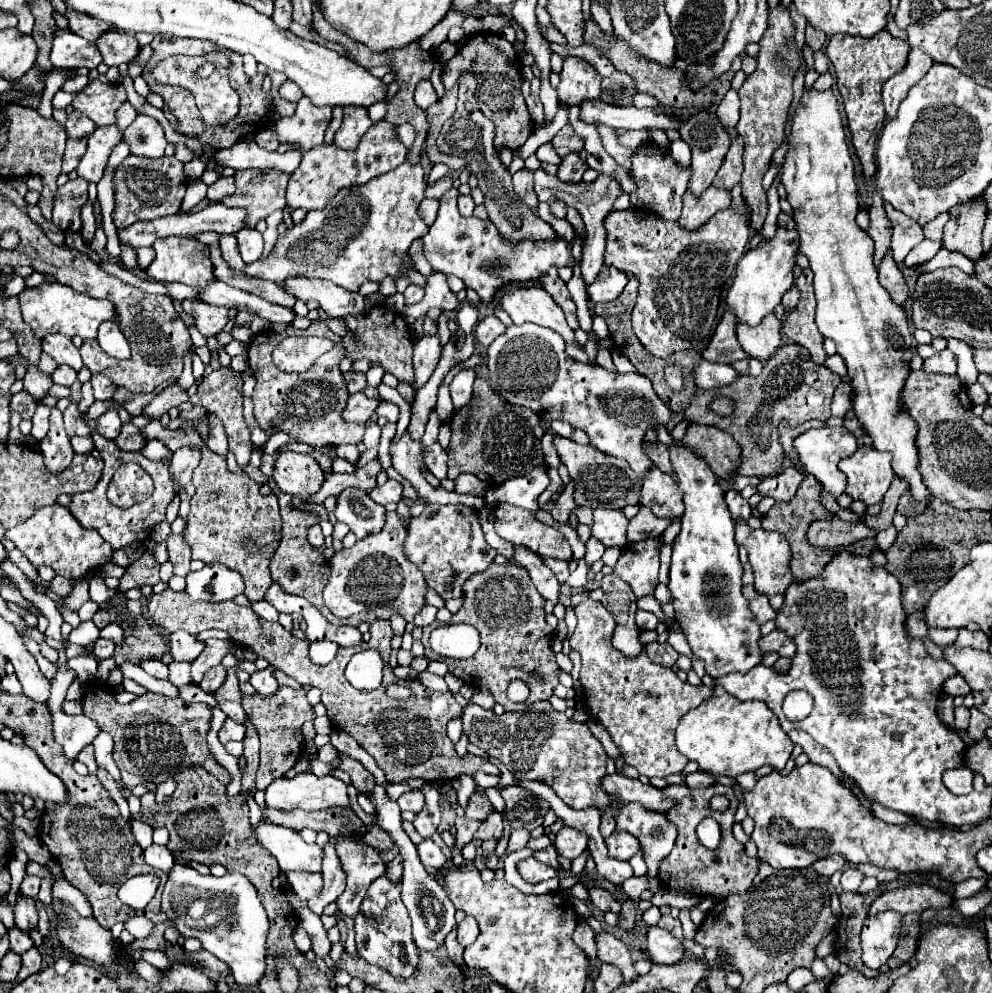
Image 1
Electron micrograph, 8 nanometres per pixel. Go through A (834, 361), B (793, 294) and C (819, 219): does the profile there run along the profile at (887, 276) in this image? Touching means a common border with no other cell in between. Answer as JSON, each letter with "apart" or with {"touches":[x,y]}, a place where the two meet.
{"A":"apart","B":"apart","C":{"touches":[886,290]}}

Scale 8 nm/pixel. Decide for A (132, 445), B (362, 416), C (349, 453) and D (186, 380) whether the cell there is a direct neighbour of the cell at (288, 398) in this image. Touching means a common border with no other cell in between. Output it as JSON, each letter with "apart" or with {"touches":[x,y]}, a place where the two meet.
{"A":"apart","B":{"touches":[343,418]},"C":{"touches":[346,443]},"D":"apart"}

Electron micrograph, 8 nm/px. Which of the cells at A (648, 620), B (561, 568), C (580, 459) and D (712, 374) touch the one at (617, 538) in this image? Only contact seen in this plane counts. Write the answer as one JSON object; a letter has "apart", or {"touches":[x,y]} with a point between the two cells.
{"A":"apart","B":"apart","C":{"touches":[607,508]},"D":"apart"}

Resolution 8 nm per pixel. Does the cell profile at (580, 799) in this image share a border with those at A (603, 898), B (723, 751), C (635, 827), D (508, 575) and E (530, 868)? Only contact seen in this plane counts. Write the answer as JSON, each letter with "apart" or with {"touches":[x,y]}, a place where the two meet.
{"A":"apart","B":"apart","C":{"touches":[614,821]},"D":{"touches":[538,701]},"E":"apart"}

